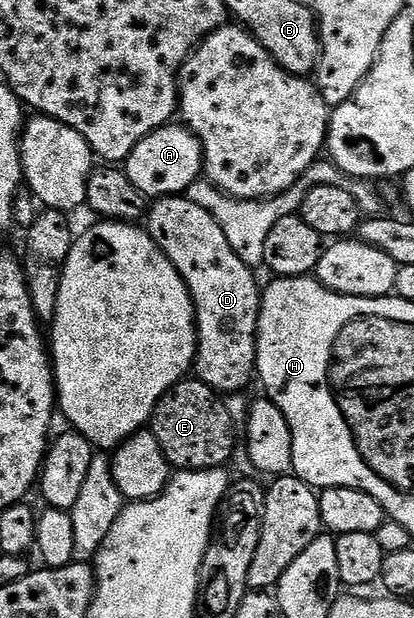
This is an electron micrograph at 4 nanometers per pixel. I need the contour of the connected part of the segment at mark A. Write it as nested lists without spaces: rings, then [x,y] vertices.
[[[171,122],[148,134],[134,147],[130,157],[124,161],[124,171],[142,196],[161,198],[183,195],[203,175],[202,143],[189,128]]]

